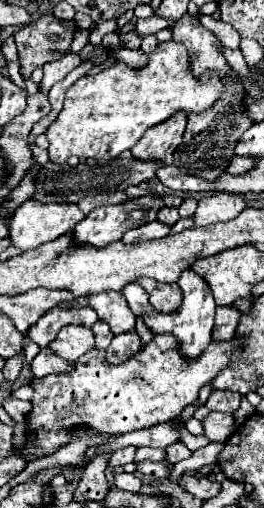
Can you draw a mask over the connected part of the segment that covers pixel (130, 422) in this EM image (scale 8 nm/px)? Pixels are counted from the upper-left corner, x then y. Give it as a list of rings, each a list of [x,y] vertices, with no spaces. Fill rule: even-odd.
[[[162,334],[162,336],[154,336],[150,344],[146,344],[138,354],[134,354],[126,362],[118,366],[110,366],[110,362],[106,362],[106,352],[92,348],[90,352],[86,352],[82,358],[76,360],[74,370],[70,370],[70,374],[50,374],[30,382],[30,386],[34,388],[34,396],[30,398],[32,408],[26,416],[28,418],[26,444],[22,446],[24,452],[20,452],[20,456],[28,454],[28,456],[44,458],[54,454],[56,450],[72,442],[74,438],[72,428],[88,428],[98,434],[126,434],[132,430],[142,430],[174,420],[188,404],[194,404],[198,400],[198,390],[204,384],[212,382],[220,370],[224,370],[232,360],[240,356],[240,352],[242,352],[240,342],[236,338],[228,342],[210,342],[204,354],[196,362],[190,362],[180,354],[176,338],[172,334]]]

